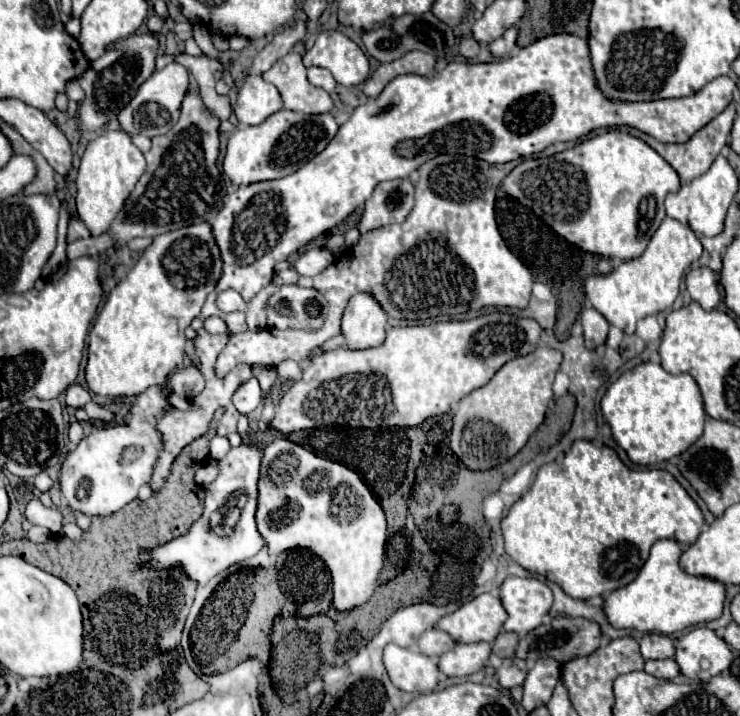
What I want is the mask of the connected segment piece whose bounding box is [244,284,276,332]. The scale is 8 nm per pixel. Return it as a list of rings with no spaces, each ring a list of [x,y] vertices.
[[[274,284],[266,286],[258,296],[254,296],[254,298],[244,306],[248,330],[260,332],[260,330],[266,328],[266,300],[274,294],[274,290],[276,290]]]

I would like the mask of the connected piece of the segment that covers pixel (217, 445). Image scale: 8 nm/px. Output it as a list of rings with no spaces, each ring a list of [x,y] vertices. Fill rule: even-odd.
[[[214,436],[214,438],[212,438],[212,442],[210,442],[210,454],[212,454],[214,458],[222,458],[228,450],[230,450],[228,438],[222,438],[222,436]]]

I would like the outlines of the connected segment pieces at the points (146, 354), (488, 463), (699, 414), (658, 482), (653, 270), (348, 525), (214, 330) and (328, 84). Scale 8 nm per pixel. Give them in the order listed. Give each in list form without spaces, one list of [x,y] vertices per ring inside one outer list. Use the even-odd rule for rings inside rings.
[[[208,222],[156,236],[152,246],[142,252],[140,260],[128,272],[126,280],[122,280],[110,292],[102,312],[98,314],[88,334],[88,390],[98,396],[140,396],[148,388],[160,386],[166,392],[168,376],[178,364],[184,362],[184,328],[188,328],[190,322],[200,314],[206,296],[214,290],[220,274],[222,260],[218,256],[218,246],[214,244]]]
[[[540,346],[534,352],[506,362],[494,378],[460,400],[450,432],[452,452],[470,470],[490,470],[518,454],[534,430],[542,424],[548,402],[552,400],[552,382],[560,368],[562,354]]]
[[[644,362],[628,372],[624,372],[608,388],[600,406],[602,406],[602,414],[604,414],[606,422],[612,428],[612,436],[618,442],[618,446],[622,446],[626,450],[626,454],[630,456],[630,460],[634,464],[642,464],[642,466],[658,464],[658,462],[680,456],[686,448],[690,448],[702,436],[702,426],[704,426],[704,418],[706,418],[702,394],[700,394],[696,380],[690,374],[672,376],[656,362]]]
[[[576,440],[562,462],[544,464],[532,488],[510,508],[502,520],[506,554],[522,568],[554,580],[568,596],[588,600],[630,584],[644,566],[650,548],[660,538],[692,544],[704,524],[702,510],[666,470],[632,470],[608,446]]]
[[[664,218],[642,256],[618,264],[606,276],[590,276],[584,282],[586,298],[608,320],[626,334],[634,334],[636,322],[670,308],[680,292],[680,280],[688,266],[702,254],[696,234],[674,218]]]
[[[276,438],[262,452],[262,466],[258,478],[258,508],[256,508],[256,526],[260,536],[266,542],[268,554],[278,556],[286,550],[302,548],[318,556],[332,576],[334,608],[352,610],[370,600],[376,590],[376,580],[384,564],[384,546],[386,546],[386,518],[382,506],[376,502],[362,478],[346,468],[344,464],[332,462],[328,458],[316,456],[312,450],[302,448],[286,438]]]
[[[216,316],[208,318],[208,320],[204,322],[204,328],[206,328],[210,334],[222,334],[222,332],[226,332],[224,320],[222,320],[222,318],[216,318]]]
[[[310,68],[308,70],[308,82],[312,86],[324,88],[326,92],[332,92],[336,88],[336,80],[330,76],[330,72],[326,72],[326,68]]]

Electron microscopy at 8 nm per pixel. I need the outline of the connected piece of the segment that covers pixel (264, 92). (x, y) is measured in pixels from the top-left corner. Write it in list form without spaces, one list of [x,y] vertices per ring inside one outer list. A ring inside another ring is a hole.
[[[246,74],[242,78],[242,88],[234,104],[238,122],[246,126],[258,126],[278,110],[282,110],[280,92],[272,84],[264,82],[260,76]]]

